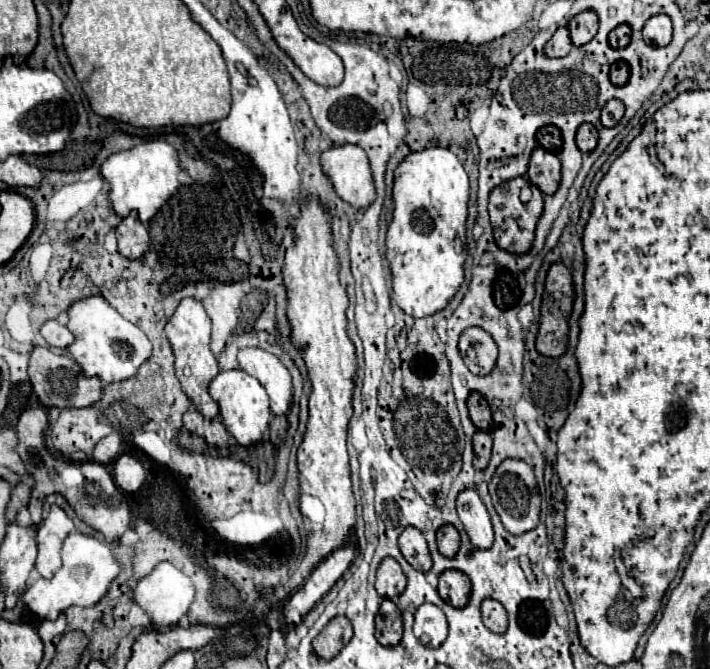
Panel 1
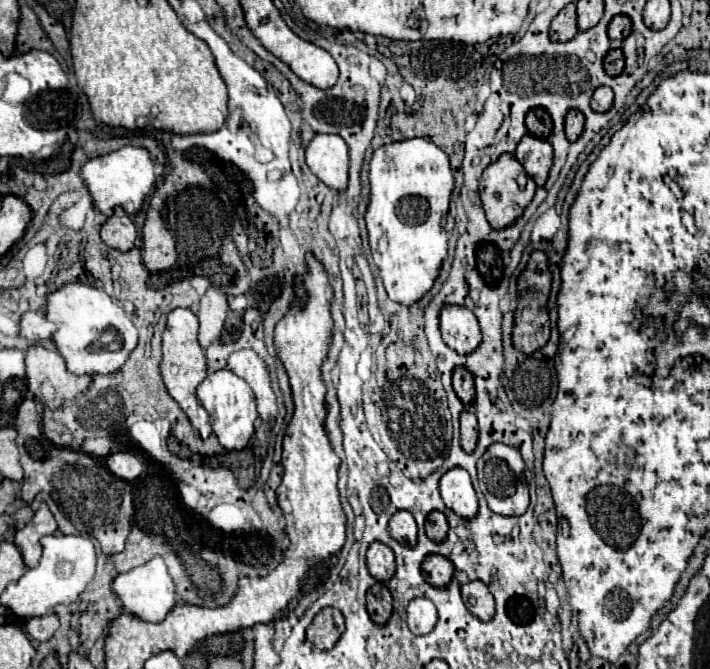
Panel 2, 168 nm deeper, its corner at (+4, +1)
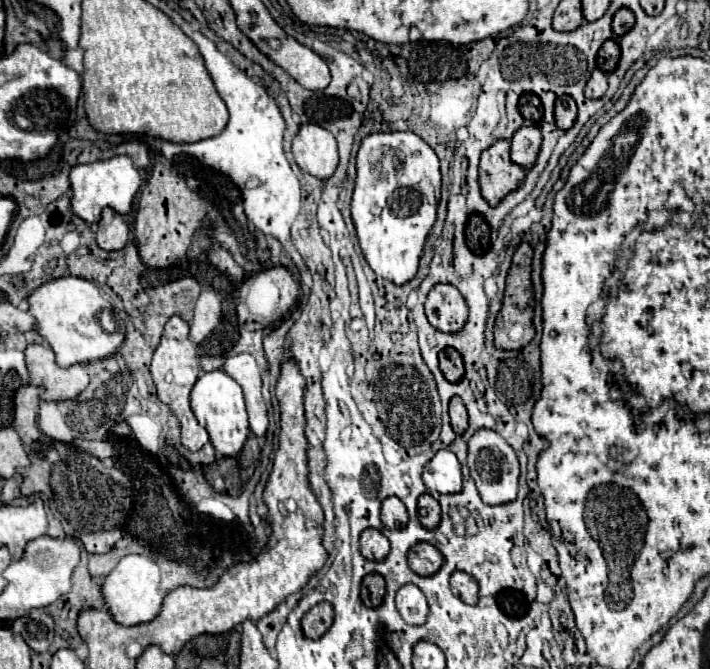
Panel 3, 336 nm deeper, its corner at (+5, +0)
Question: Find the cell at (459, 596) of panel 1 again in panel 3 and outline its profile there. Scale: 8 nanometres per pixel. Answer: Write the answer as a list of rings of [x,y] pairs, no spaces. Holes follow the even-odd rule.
[[[418,542],[408,550],[408,566],[420,576],[430,576],[442,566],[442,554],[436,546]]]

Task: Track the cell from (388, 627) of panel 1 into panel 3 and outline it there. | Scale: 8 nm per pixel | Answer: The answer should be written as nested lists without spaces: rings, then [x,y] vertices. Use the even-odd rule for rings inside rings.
[[[368,574],[362,578],[362,588],[360,588],[360,598],[366,606],[374,608],[382,604],[382,598],[386,594],[386,584],[380,574]]]

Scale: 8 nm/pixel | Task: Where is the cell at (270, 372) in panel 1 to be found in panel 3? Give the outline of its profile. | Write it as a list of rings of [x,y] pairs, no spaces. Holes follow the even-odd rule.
[[[236,354],[228,358],[222,366],[222,370],[234,378],[242,390],[244,390],[244,400],[248,408],[248,418],[250,418],[250,432],[254,436],[264,436],[268,428],[268,412],[262,400],[262,380],[260,380],[260,368],[250,354]]]

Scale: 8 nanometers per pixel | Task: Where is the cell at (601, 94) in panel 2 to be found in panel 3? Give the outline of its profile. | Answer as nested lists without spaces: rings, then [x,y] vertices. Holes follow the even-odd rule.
[[[596,68],[596,70],[592,72],[586,88],[584,88],[584,94],[586,94],[586,98],[602,98],[604,92],[606,92],[606,88],[608,88],[606,74]]]

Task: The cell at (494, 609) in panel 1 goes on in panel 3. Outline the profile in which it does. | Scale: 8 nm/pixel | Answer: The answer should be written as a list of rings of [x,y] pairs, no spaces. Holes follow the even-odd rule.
[[[456,570],[452,576],[450,576],[450,588],[452,592],[462,598],[464,602],[468,604],[474,604],[478,602],[478,584],[474,582],[474,578],[466,572],[460,572]]]

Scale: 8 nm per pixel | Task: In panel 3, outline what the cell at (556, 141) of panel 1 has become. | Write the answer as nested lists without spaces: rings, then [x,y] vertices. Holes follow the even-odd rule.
[[[522,94],[520,102],[518,102],[518,108],[520,108],[520,114],[526,120],[532,120],[534,124],[540,124],[540,120],[542,120],[542,104],[540,104],[538,98],[534,98],[534,94]]]

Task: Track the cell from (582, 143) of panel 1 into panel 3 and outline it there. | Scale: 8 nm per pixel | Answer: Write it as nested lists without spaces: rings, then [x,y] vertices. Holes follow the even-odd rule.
[[[564,94],[560,98],[556,98],[556,104],[554,104],[554,118],[556,118],[556,124],[558,128],[562,130],[568,130],[574,120],[576,120],[576,102],[572,100],[572,96]]]

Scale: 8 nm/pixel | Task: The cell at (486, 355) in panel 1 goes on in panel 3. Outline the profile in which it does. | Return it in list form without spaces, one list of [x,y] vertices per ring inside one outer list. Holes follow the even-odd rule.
[[[436,284],[428,292],[426,316],[434,328],[454,332],[462,328],[462,322],[466,322],[466,314],[468,314],[468,306],[456,286]]]

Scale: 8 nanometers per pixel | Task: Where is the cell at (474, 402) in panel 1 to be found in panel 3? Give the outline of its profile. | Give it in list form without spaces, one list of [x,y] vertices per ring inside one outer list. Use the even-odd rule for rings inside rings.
[[[444,348],[438,354],[438,362],[440,362],[442,374],[450,382],[458,382],[462,378],[462,374],[464,374],[464,362],[462,362],[462,356],[454,348]]]

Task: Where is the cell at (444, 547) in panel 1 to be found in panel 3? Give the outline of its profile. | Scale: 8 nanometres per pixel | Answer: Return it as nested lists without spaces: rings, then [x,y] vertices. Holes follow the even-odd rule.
[[[422,494],[422,496],[418,498],[418,510],[420,510],[420,514],[422,514],[422,524],[424,524],[424,528],[434,528],[434,526],[438,526],[438,522],[440,522],[440,504],[438,504],[438,500],[436,500],[434,496]]]

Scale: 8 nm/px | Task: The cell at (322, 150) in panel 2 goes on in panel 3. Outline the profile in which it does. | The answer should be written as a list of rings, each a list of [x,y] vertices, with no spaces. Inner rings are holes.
[[[302,124],[294,142],[292,154],[300,170],[326,180],[338,166],[338,148],[334,136],[318,124]]]

